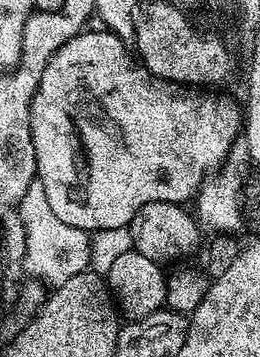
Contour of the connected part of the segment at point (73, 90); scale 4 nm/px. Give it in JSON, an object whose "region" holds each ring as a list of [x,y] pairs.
{"region":[[[106,28],[90,29],[83,29],[82,33],[77,34],[75,38],[69,38],[52,56],[52,60],[48,60],[30,105],[32,144],[36,148],[36,168],[38,169],[37,181],[44,184],[44,193],[48,195],[48,204],[52,207],[52,212],[56,212],[56,216],[60,216],[64,224],[72,224],[87,232],[129,227],[137,210],[148,202],[189,203],[197,194],[202,179],[225,161],[235,138],[240,134],[234,126],[206,126],[206,102],[202,102],[202,97],[182,98],[182,94],[174,90],[176,82],[169,82],[167,78],[161,78],[153,74],[148,67],[143,66],[131,51],[131,55],[126,51],[125,44],[114,35],[116,33]]]}

